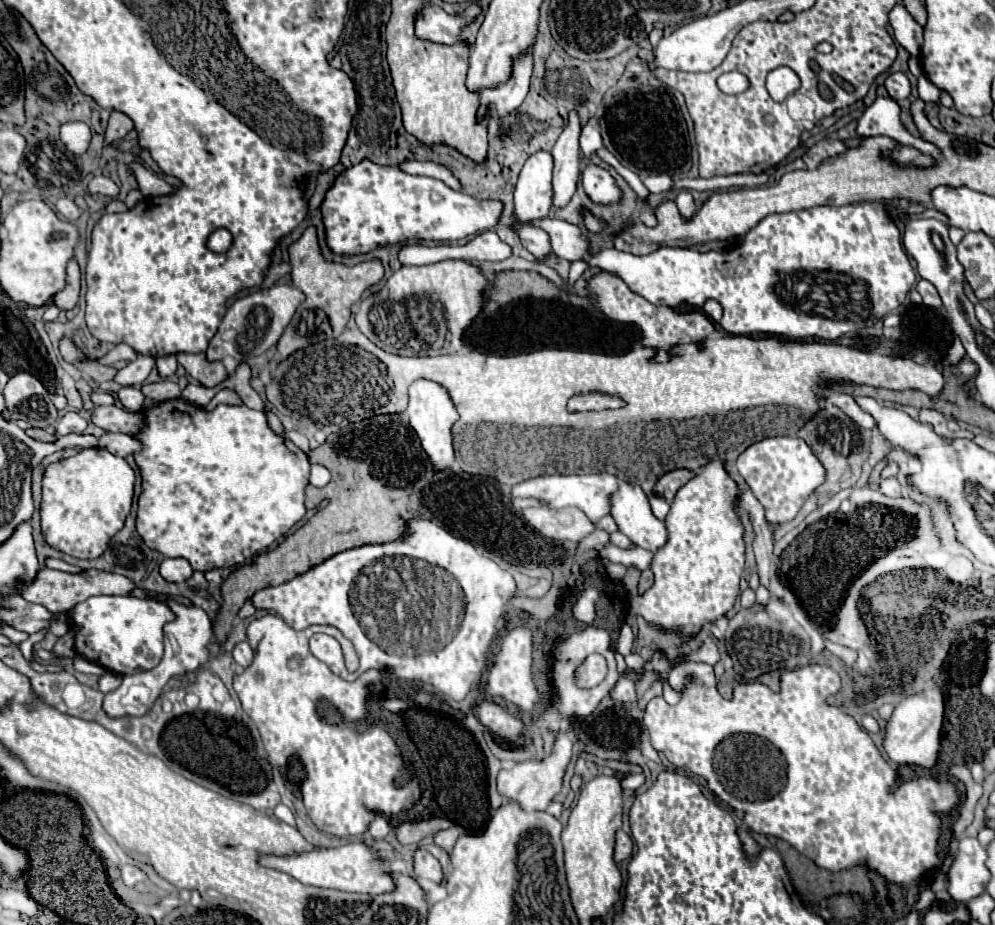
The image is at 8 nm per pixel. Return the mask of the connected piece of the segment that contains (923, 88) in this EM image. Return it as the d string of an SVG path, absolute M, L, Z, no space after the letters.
M920 76L920 78L918 78L918 96L920 96L920 100L924 100L926 104L938 102L940 90L938 90L926 76Z

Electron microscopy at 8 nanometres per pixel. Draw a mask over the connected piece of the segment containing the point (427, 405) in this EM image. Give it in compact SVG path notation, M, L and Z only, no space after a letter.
M416 380L410 386L410 404L408 404L408 416L410 416L410 426L420 438L420 446L426 452L432 470L434 472L444 472L454 468L454 450L452 450L452 434L450 428L458 420L458 412L448 396L448 392L430 380Z

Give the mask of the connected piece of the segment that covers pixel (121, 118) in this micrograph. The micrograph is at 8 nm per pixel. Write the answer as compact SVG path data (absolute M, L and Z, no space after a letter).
M112 112L110 114L110 120L108 120L106 134L104 134L106 144L112 144L116 140L122 140L130 130L134 130L132 120L126 114L122 114L122 112Z

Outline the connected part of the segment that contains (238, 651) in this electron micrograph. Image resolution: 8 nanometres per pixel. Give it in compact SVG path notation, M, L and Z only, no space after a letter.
M240 642L240 644L236 644L234 650L232 650L232 656L234 656L234 660L236 660L240 666L244 666L244 668L250 666L250 662L252 662L252 658L254 658L252 648L250 648L248 642Z

